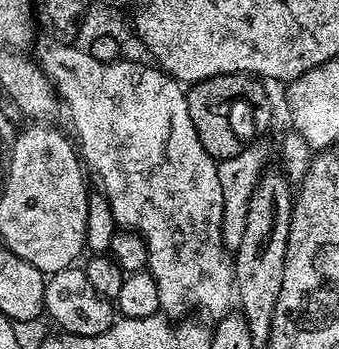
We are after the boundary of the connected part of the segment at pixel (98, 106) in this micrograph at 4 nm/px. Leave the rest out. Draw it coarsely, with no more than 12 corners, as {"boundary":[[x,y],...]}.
{"boundary":[[39,54],[159,307],[230,314],[218,160],[146,62]]}

